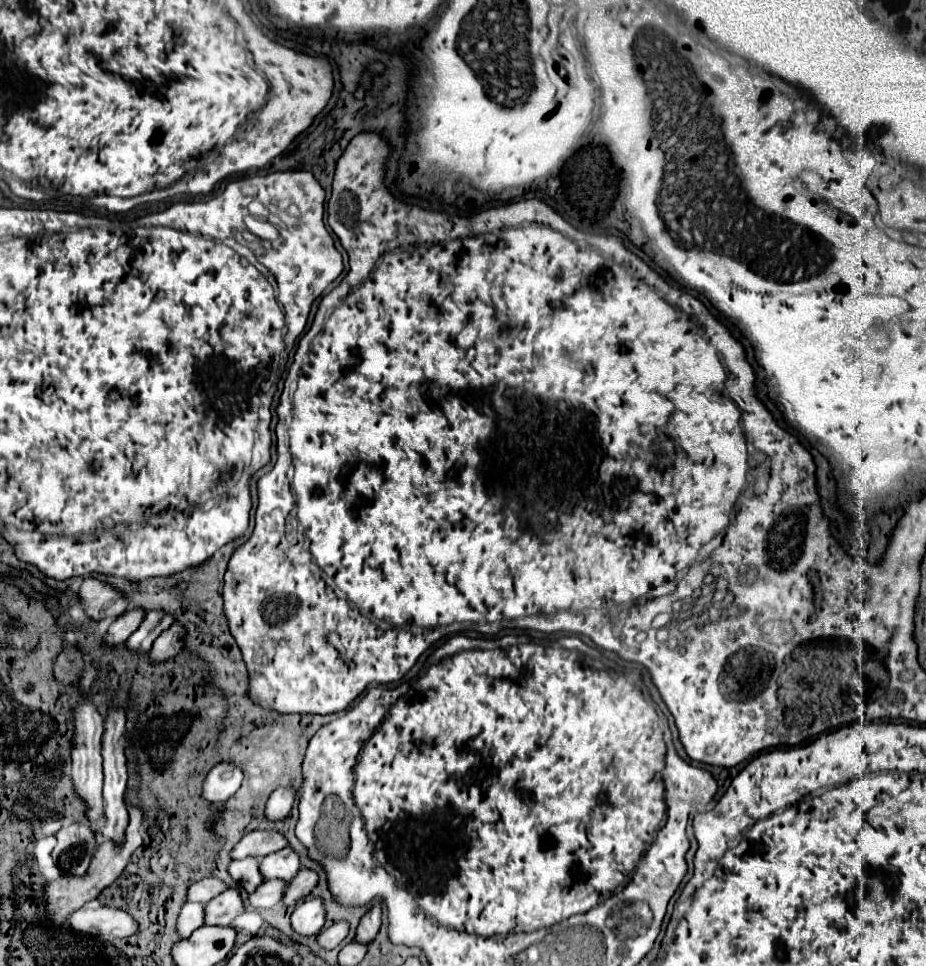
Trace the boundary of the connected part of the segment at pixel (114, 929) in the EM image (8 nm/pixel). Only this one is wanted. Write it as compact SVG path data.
M89 906L89 908L79 908L71 912L69 916L69 926L75 932L81 934L93 934L93 936L117 936L125 938L137 932L137 922L123 912L107 906Z

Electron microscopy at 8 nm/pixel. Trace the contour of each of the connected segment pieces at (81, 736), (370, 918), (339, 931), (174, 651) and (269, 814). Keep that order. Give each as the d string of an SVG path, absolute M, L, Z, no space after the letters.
M81 702L77 706L77 744L73 746L73 790L75 794L85 802L87 810L85 816L89 820L89 828L93 834L97 834L97 822L103 816L103 796L101 796L101 786L103 786L103 758L101 758L101 736L103 736L103 718L93 710L91 702Z
M373 906L359 922L357 930L355 930L355 942L357 944L369 944L377 932L379 932L379 926L381 926L381 906Z
M335 922L331 928L325 928L317 934L317 944L325 950L333 950L341 944L341 940L347 936L349 924L347 922Z
M171 624L155 642L153 642L153 648L149 650L149 660L153 664L161 664L161 662L167 662L171 658L175 658L179 652L181 652L181 636L183 636L185 630L181 630L181 626Z
M277 788L267 800L265 820L279 822L279 820L287 818L293 808L293 796L295 796L295 792L291 788Z

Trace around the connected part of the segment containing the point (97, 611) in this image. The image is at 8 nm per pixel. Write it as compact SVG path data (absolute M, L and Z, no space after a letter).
M85 578L77 596L85 604L87 618L95 620L95 622L109 618L109 616L117 618L127 610L127 606L121 602L121 598L117 598L115 588L105 586L105 582L99 582L95 578Z

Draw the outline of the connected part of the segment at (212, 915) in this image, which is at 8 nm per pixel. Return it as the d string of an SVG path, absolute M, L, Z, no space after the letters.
M235 888L225 890L205 904L203 926L229 926L231 920L243 912L245 908L239 892Z

